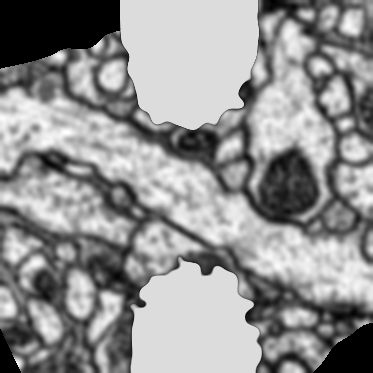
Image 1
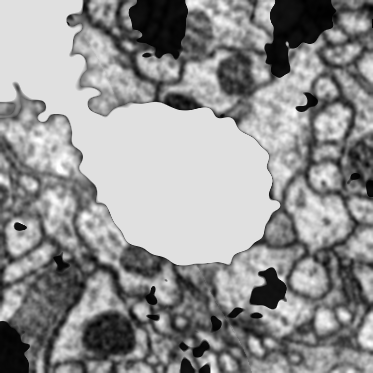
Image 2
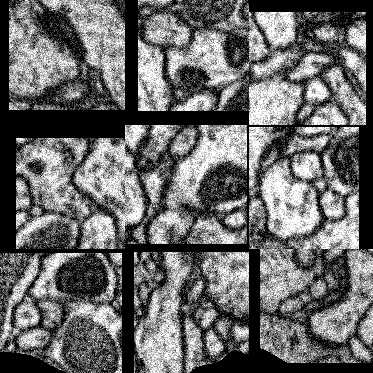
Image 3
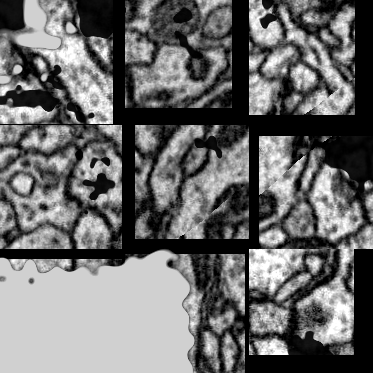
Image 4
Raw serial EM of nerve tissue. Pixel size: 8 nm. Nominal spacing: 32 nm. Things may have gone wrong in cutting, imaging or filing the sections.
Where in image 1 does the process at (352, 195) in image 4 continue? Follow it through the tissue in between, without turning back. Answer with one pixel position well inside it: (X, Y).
(372, 190)

